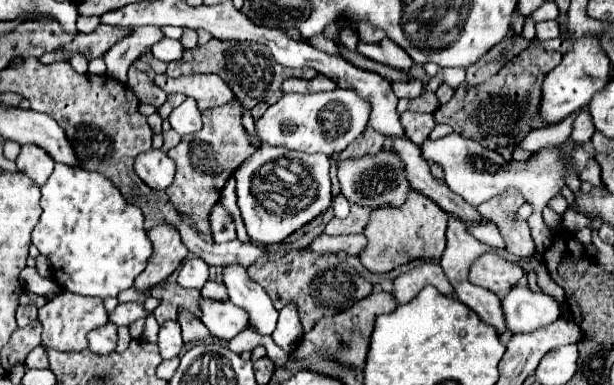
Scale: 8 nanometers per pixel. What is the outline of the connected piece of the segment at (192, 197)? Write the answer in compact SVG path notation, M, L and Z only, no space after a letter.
M238 101L206 109L202 113L204 119L202 131L196 131L194 135L184 135L182 141L168 151L168 157L174 159L176 163L176 177L172 185L166 189L166 195L170 197L176 211L186 213L206 239L212 239L210 211L218 203L222 187L240 167L240 163L256 151L256 147L250 143L246 135L240 115L242 115L242 105Z

